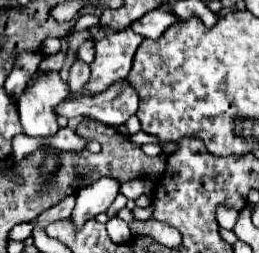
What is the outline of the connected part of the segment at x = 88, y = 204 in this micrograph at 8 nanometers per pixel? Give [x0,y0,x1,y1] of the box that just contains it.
[72,178,120,226]

